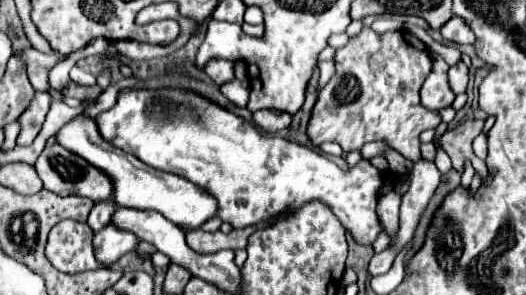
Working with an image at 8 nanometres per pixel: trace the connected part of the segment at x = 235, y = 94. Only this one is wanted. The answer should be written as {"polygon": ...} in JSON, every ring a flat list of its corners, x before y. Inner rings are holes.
{"polygon":[[230,80,226,84,220,86,220,92,230,100,234,102,238,108,246,108,248,104,248,92,250,92,250,86,248,82,240,82,240,80]]}

